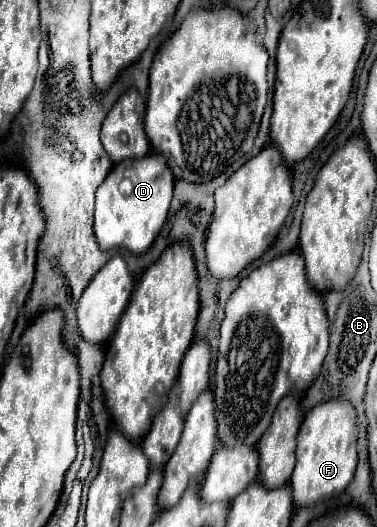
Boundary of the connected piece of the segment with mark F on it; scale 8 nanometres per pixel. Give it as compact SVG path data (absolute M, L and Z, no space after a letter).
M334 398L314 406L298 432L298 452L296 452L296 468L292 472L290 488L294 492L294 504L298 508L312 506L318 500L330 498L334 494L344 492L350 484L356 462L358 462L358 424L356 410L346 398Z

